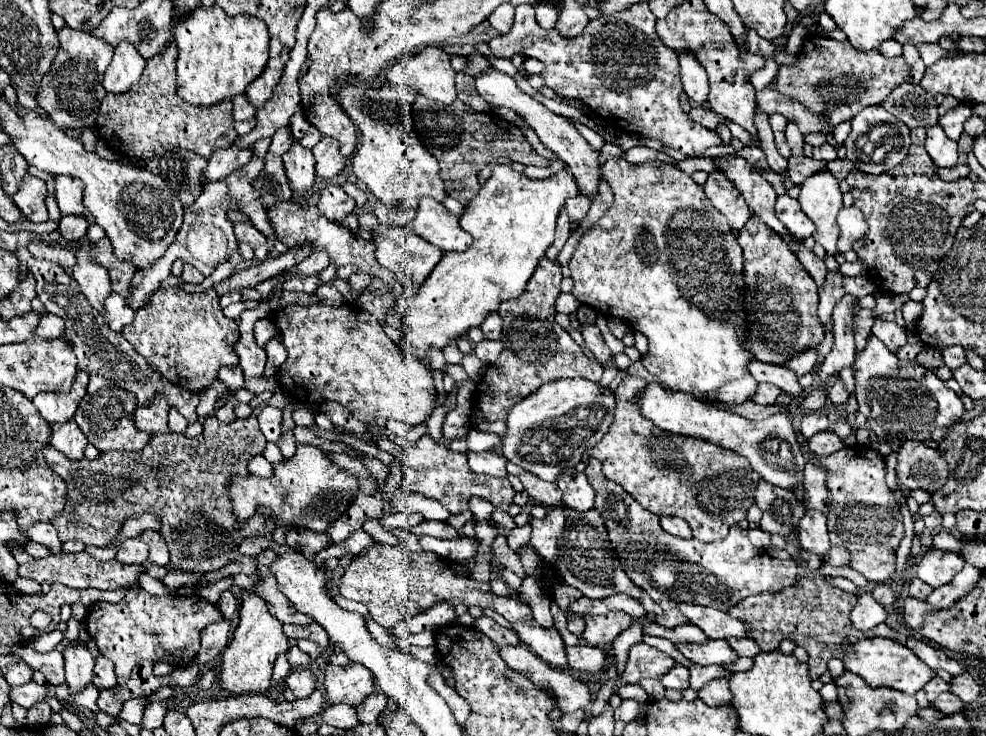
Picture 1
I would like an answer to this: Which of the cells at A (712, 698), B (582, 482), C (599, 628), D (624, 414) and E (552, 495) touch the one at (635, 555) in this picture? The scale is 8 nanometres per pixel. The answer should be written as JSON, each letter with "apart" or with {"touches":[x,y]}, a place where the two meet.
{"A":"apart","B":{"touches":[592,486]},"C":"apart","D":{"touches":[622,487]},"E":"apart"}

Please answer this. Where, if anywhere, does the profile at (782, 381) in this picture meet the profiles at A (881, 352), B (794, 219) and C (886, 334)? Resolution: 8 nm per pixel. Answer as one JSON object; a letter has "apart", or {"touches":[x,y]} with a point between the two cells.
{"A":"apart","B":"apart","C":"apart"}

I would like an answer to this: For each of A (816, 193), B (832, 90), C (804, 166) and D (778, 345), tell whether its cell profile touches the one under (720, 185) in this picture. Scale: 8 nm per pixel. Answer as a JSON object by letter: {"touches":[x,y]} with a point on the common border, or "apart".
{"A":"apart","B":"apart","C":"apart","D":{"touches":[745,224]}}

